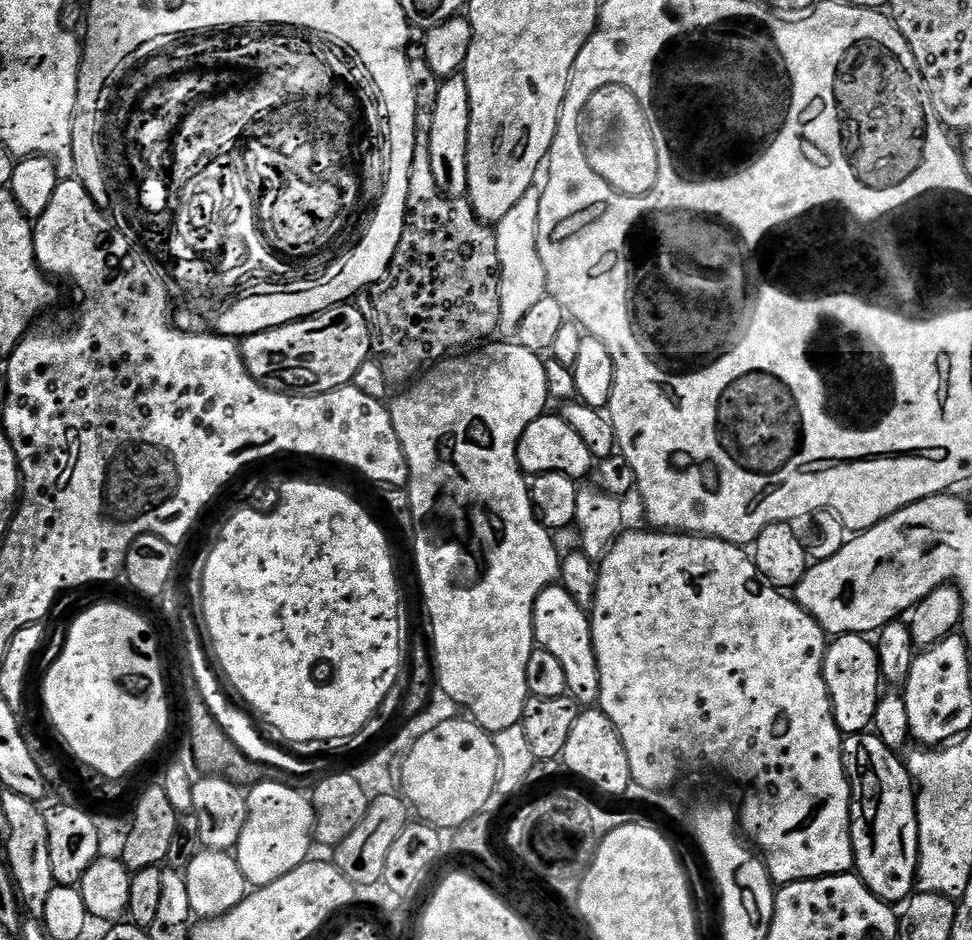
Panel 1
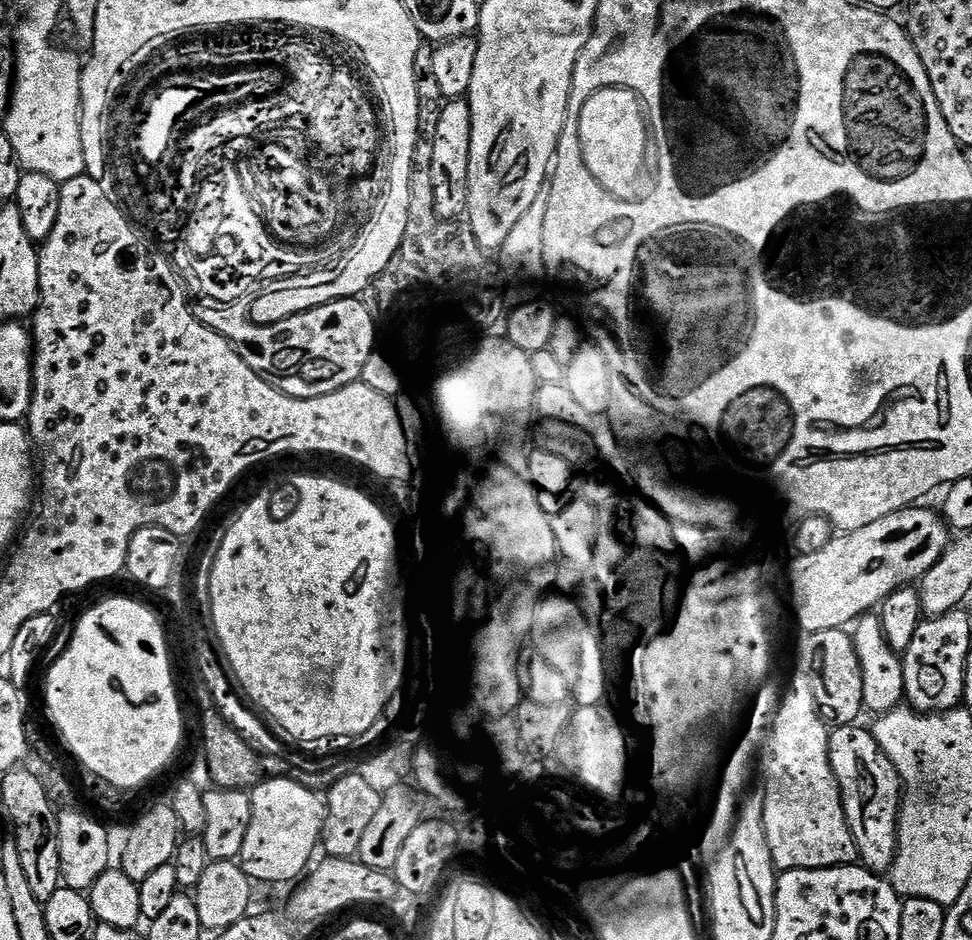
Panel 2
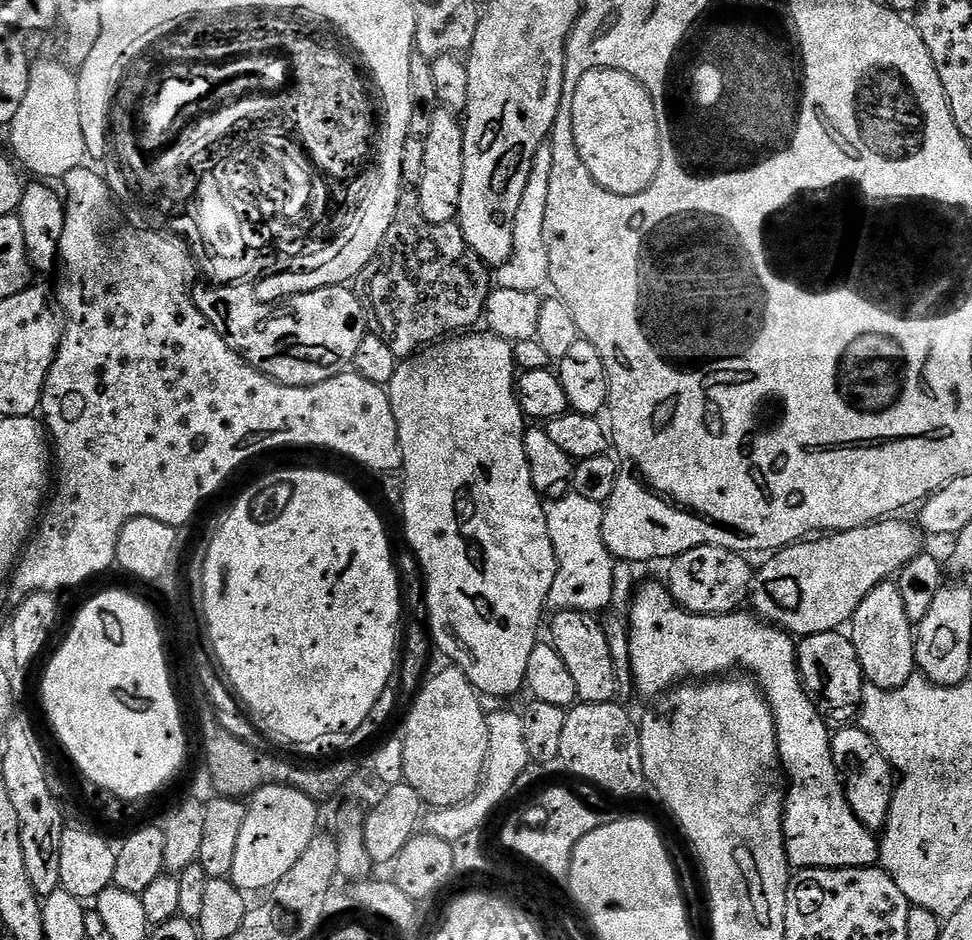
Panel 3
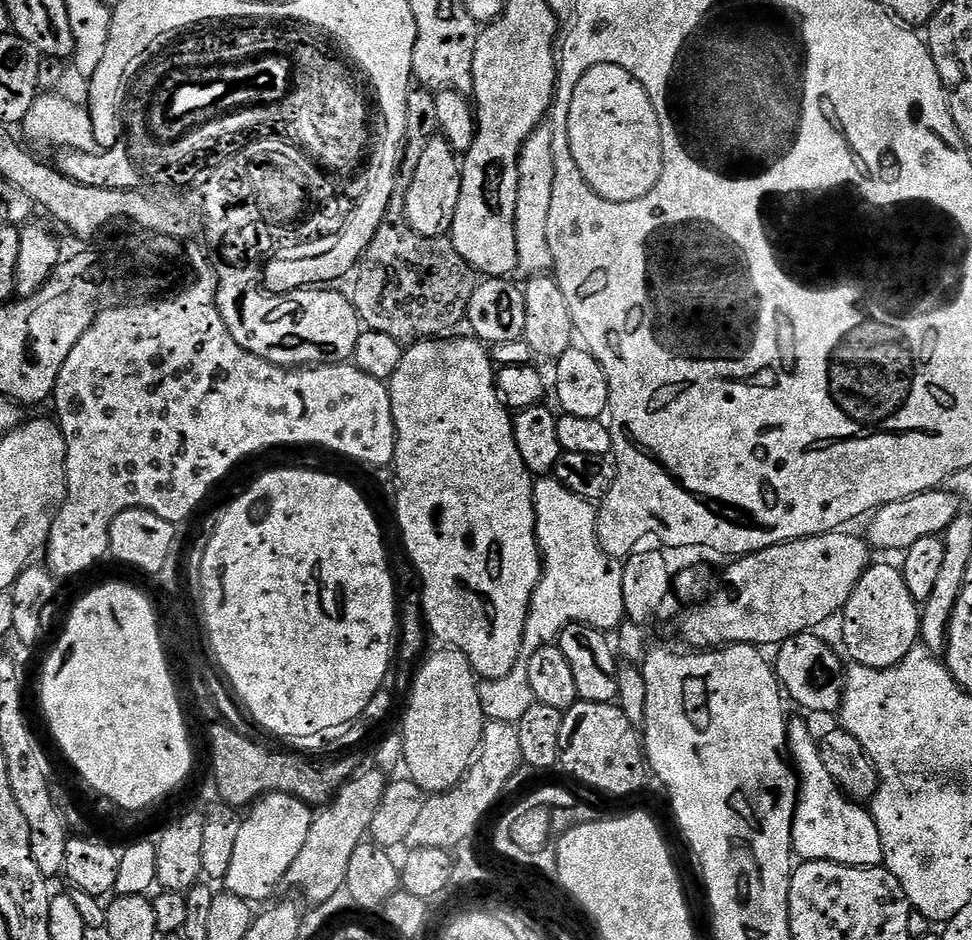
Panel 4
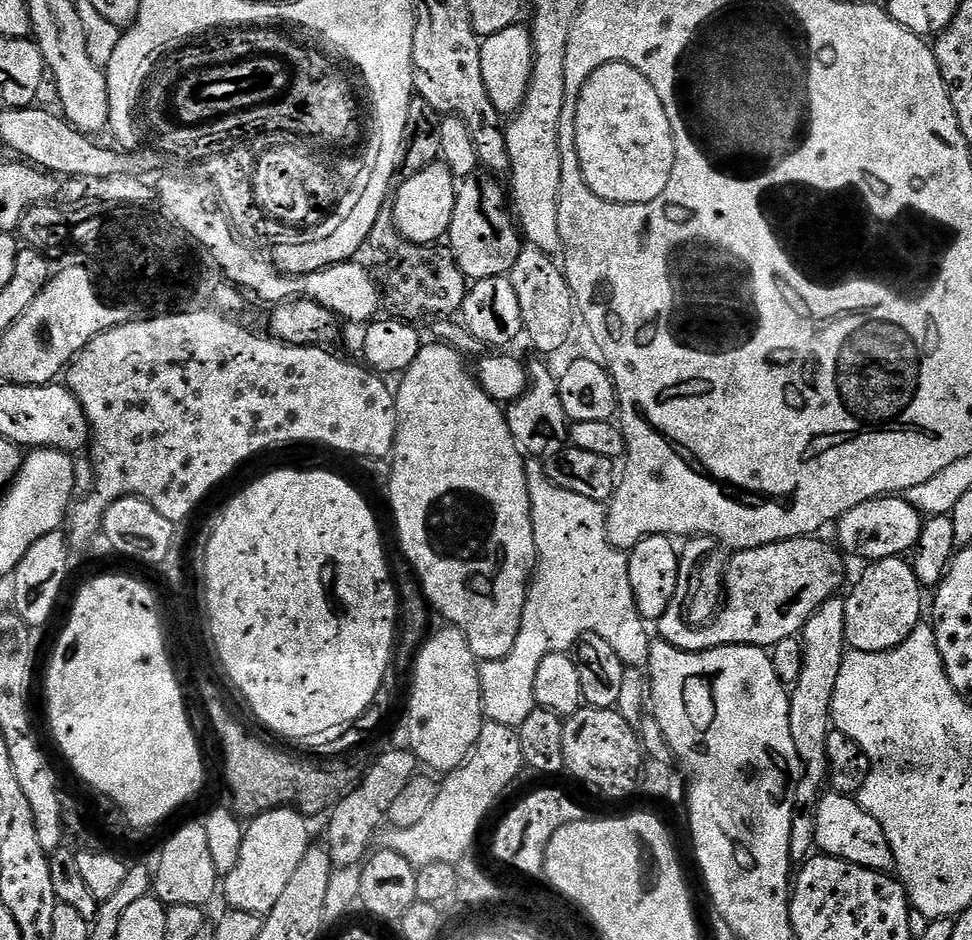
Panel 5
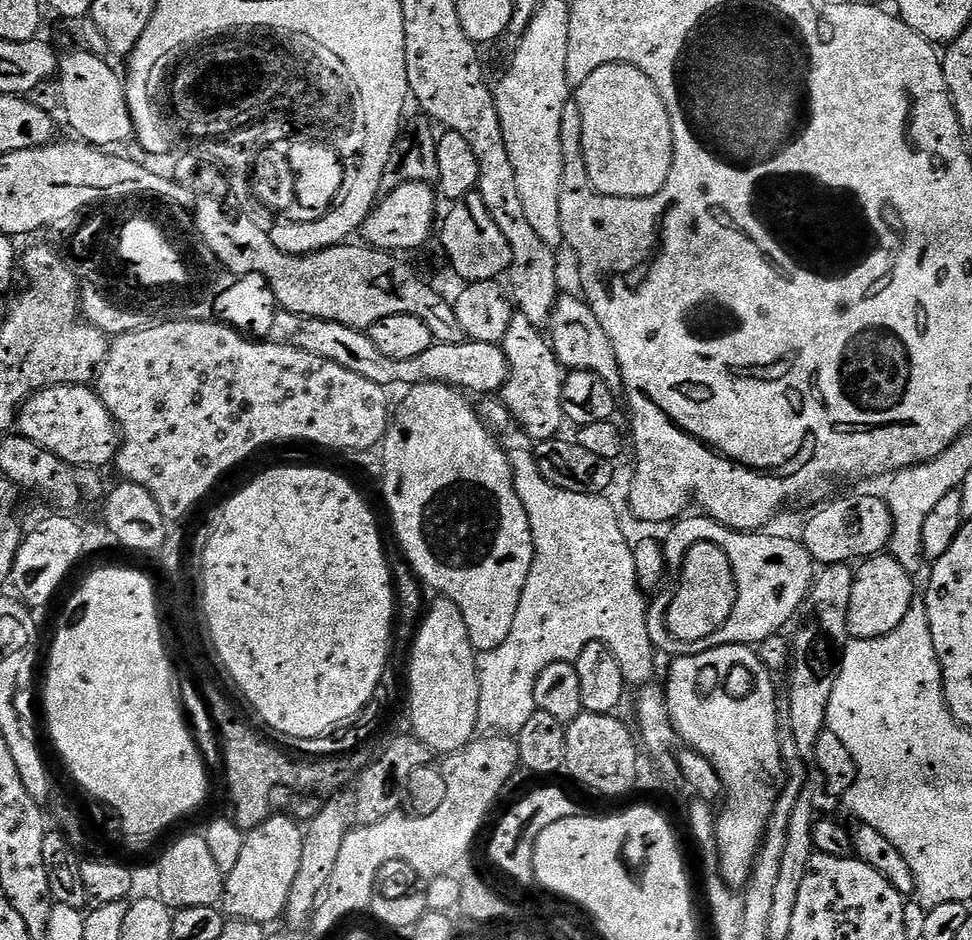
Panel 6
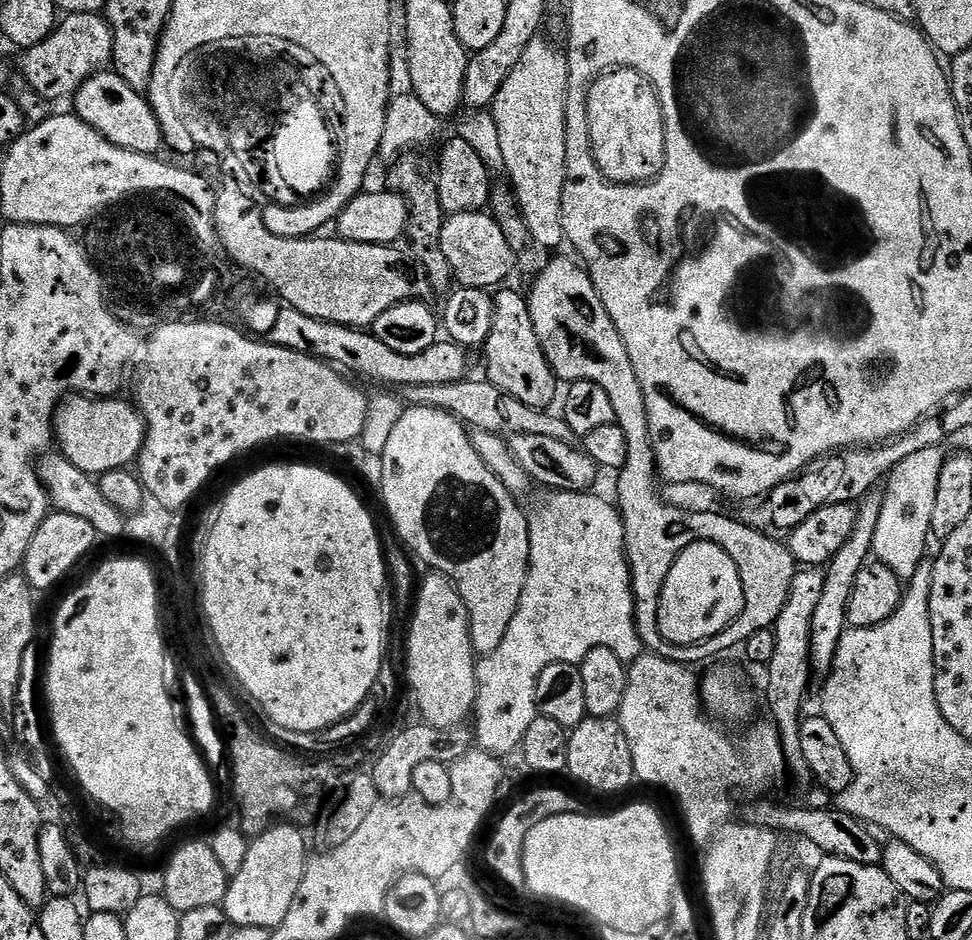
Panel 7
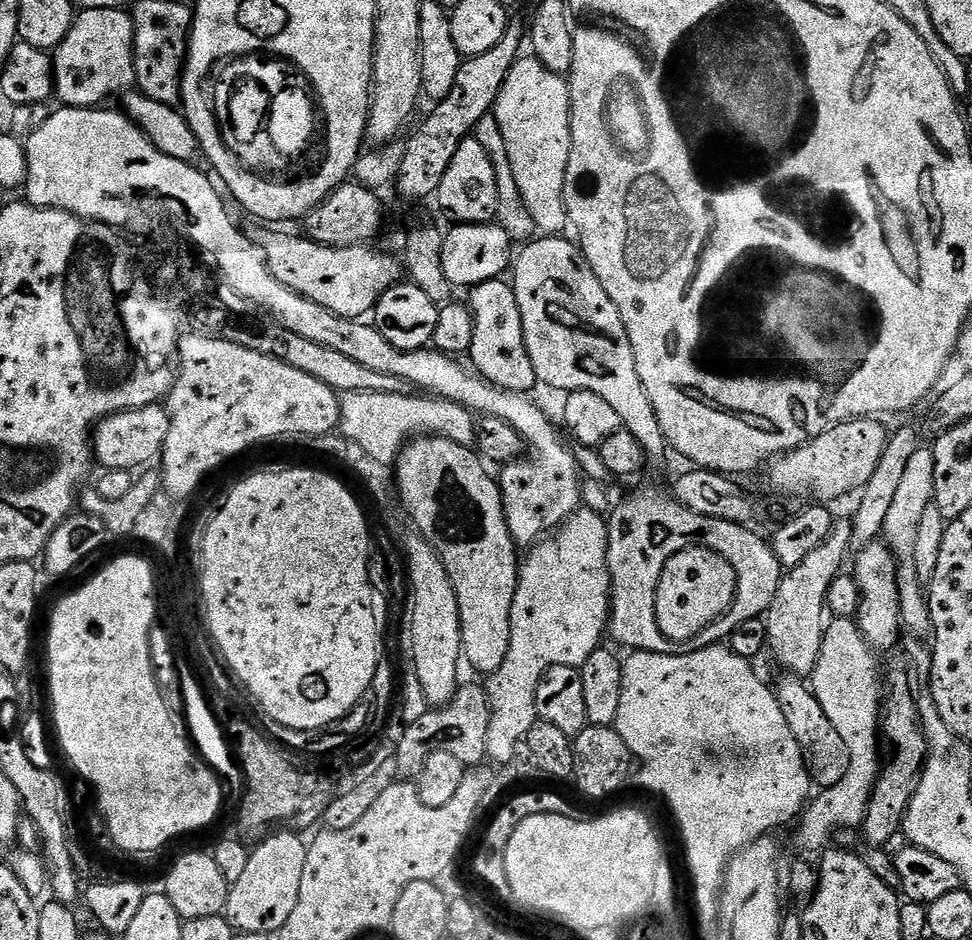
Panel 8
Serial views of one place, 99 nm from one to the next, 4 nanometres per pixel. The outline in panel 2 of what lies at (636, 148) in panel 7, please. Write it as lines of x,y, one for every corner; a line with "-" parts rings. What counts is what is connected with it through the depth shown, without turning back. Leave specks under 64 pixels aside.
602,88
587,99
579,114
579,145
587,170
612,196
632,201
647,193
648,182
642,176
647,144
648,120
636,93
628,88

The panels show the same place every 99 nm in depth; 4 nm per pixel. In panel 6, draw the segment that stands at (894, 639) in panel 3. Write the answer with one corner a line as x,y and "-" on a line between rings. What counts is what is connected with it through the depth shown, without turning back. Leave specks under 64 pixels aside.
890,554
869,556
855,569
856,581
850,593
850,614
848,615
849,637
858,640
882,638
895,630
906,618
913,600
917,599
918,588
912,585
913,573
907,572

